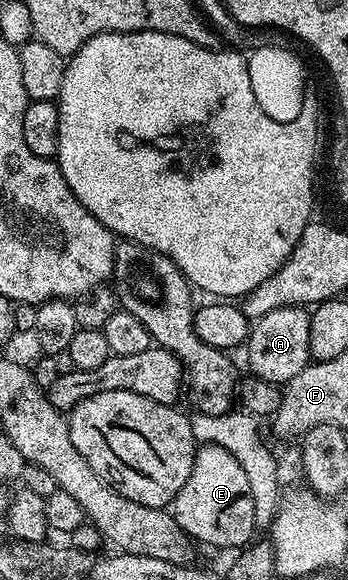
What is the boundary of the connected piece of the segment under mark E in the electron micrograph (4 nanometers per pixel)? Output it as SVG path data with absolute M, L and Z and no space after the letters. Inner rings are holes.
M202 444L194 452L189 466L189 478L181 488L179 502L181 506L175 509L175 516L179 527L184 533L189 534L194 542L202 541L205 545L214 545L217 549L240 550L254 540L252 495L249 493L247 477L244 469L235 459L235 455L219 445Z

